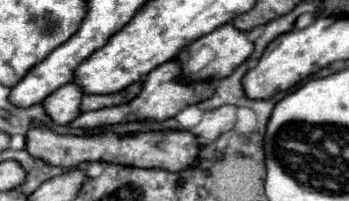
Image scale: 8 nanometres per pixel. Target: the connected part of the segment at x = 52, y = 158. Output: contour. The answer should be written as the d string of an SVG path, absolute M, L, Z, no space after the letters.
M30 125L26 135L26 149L32 157L44 159L50 165L76 167L84 161L110 161L144 169L166 169L180 171L188 167L198 155L198 139L190 131L146 131L136 135L116 135L112 131L102 131L98 135L58 135L44 125Z

